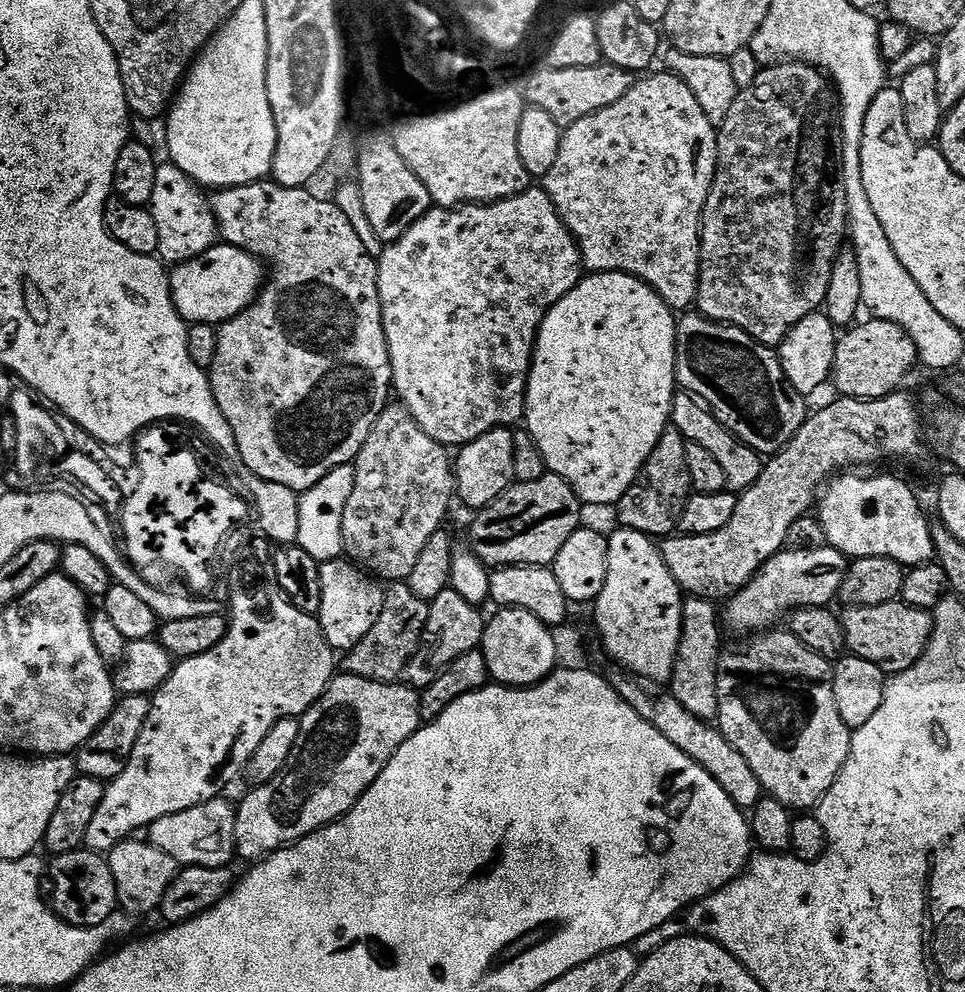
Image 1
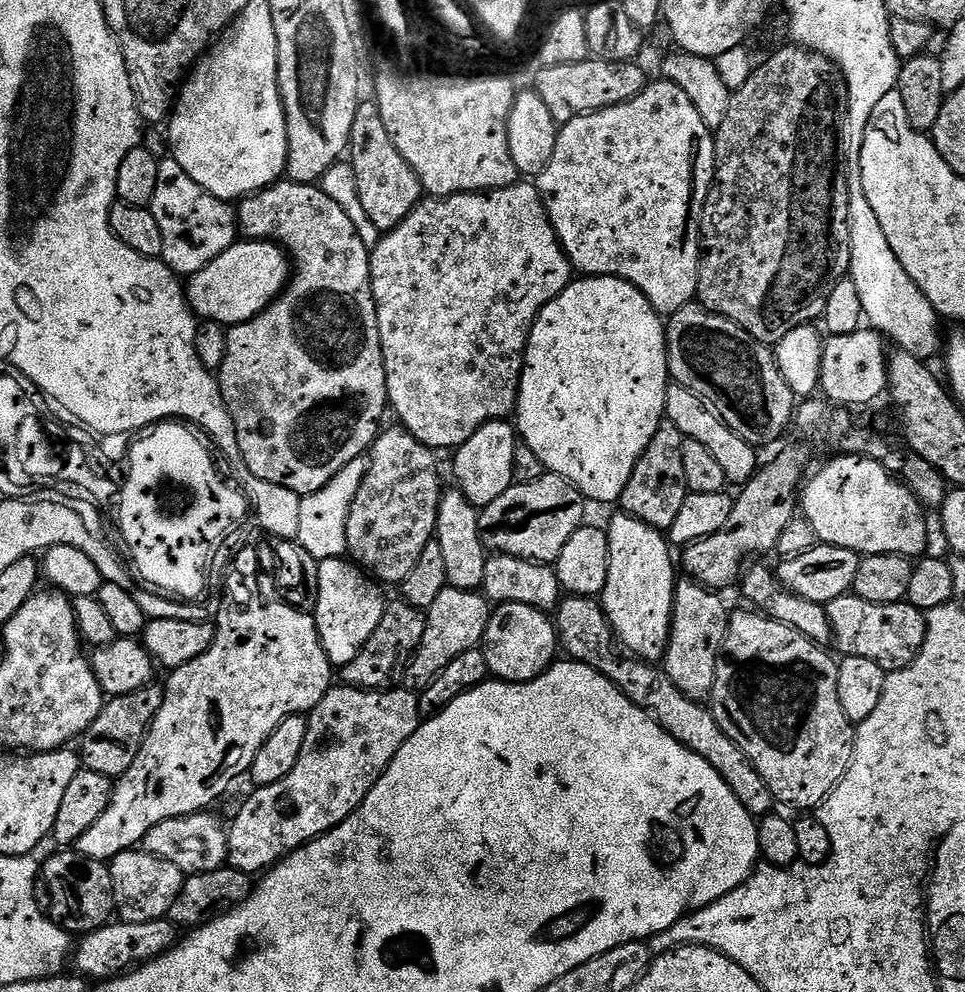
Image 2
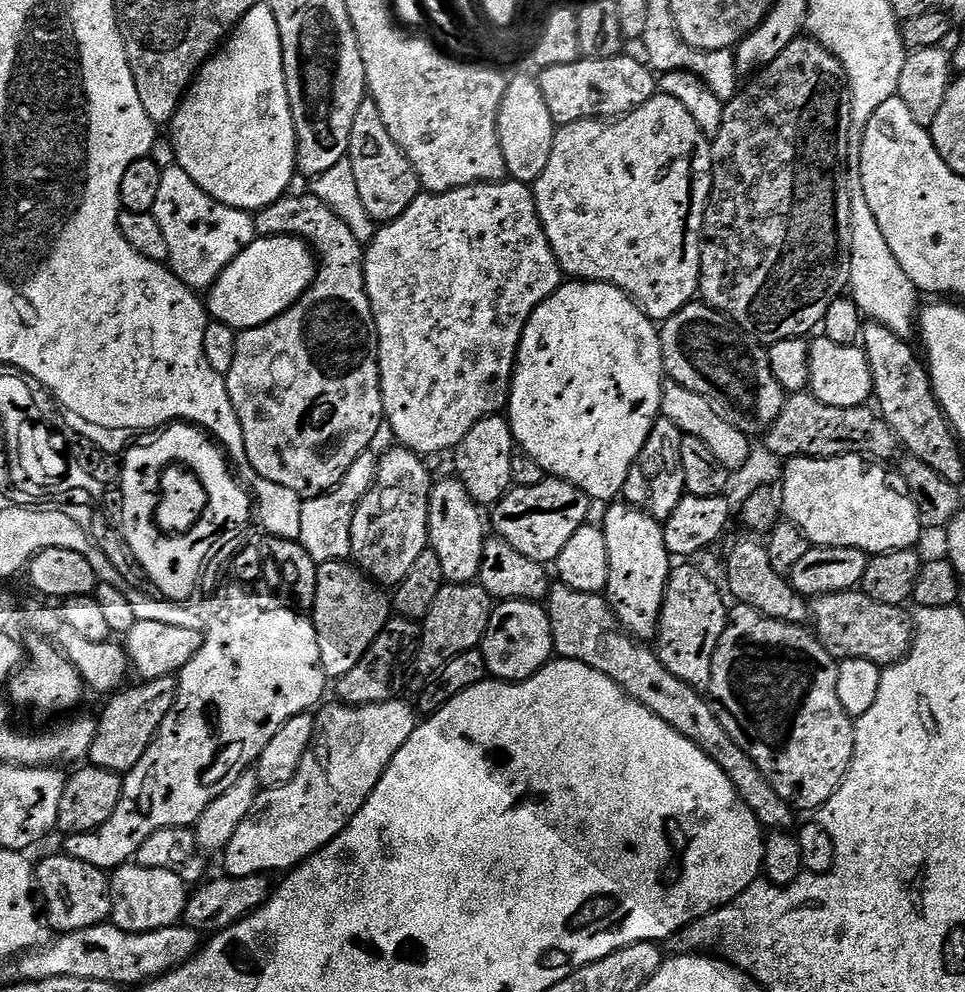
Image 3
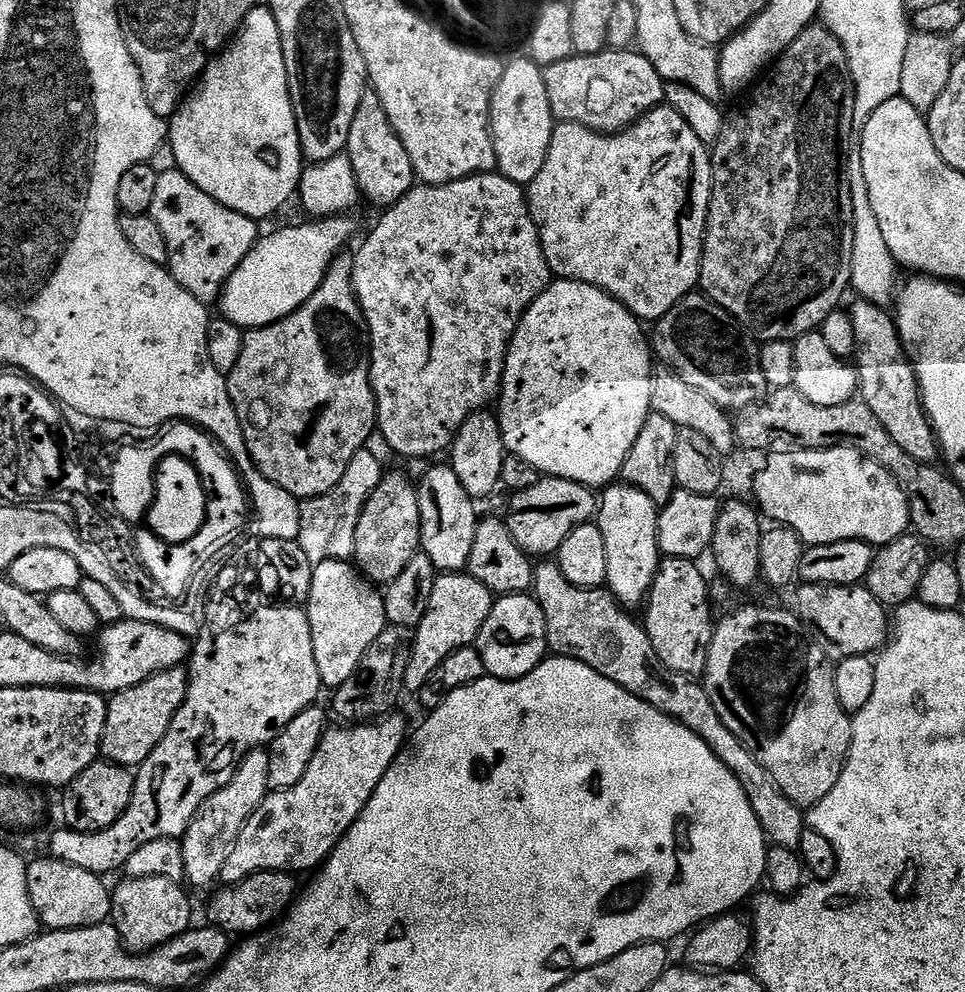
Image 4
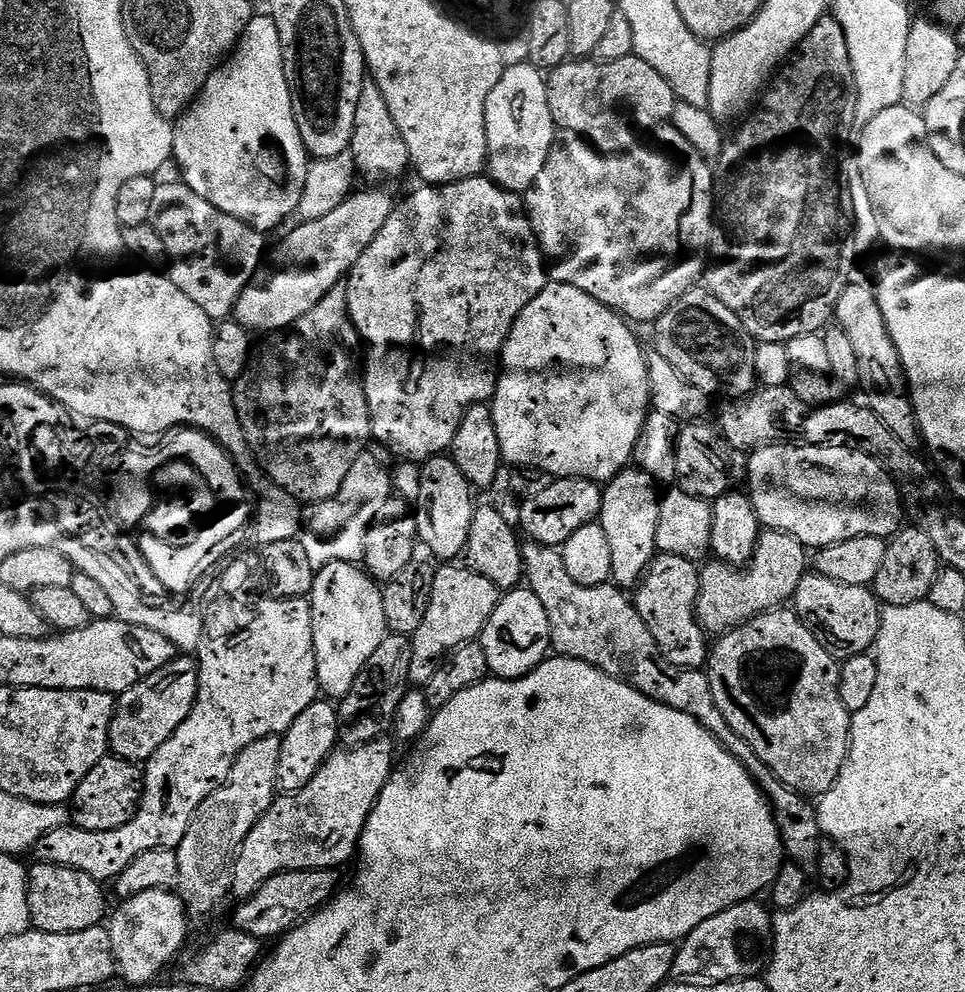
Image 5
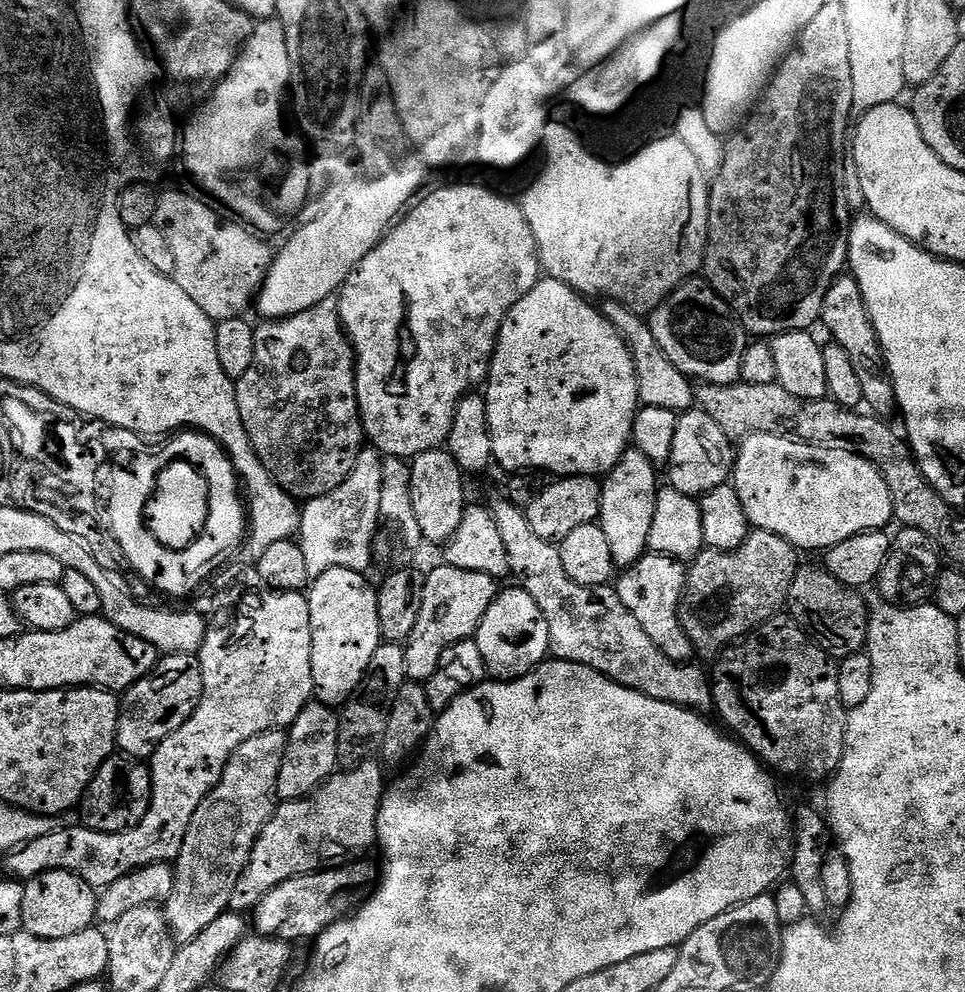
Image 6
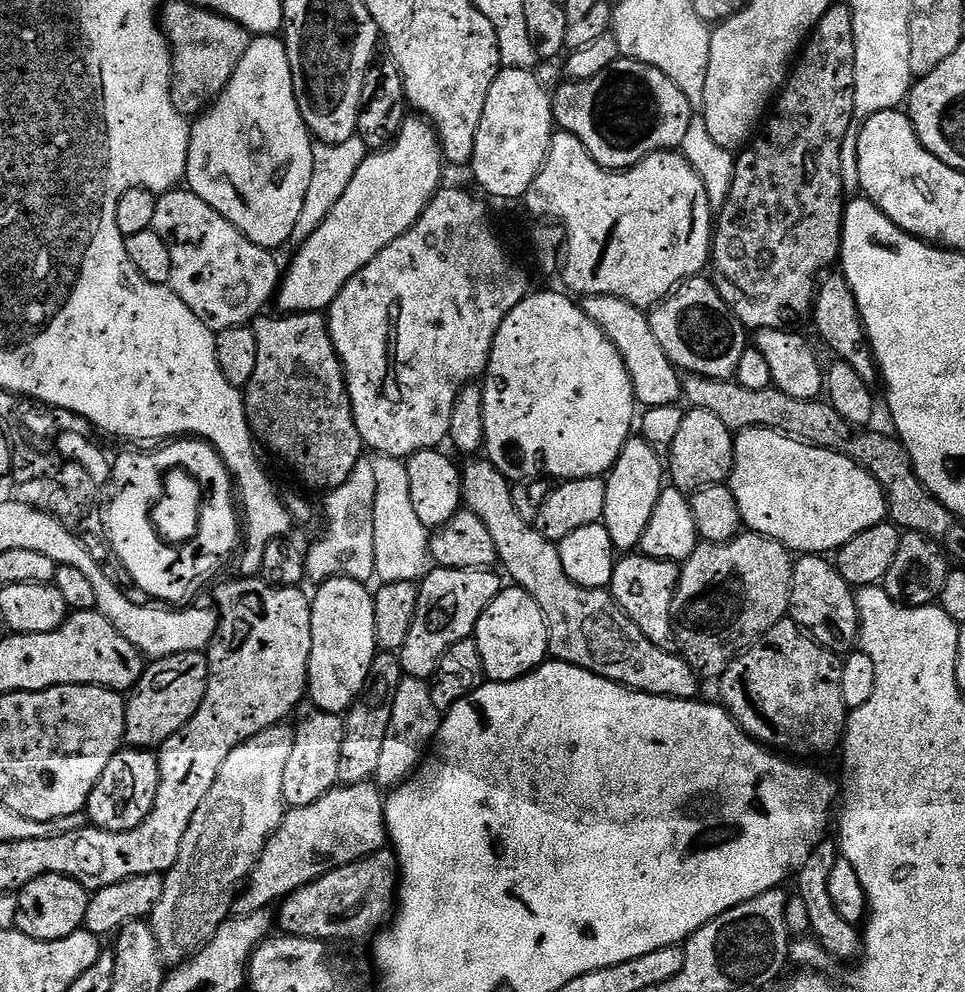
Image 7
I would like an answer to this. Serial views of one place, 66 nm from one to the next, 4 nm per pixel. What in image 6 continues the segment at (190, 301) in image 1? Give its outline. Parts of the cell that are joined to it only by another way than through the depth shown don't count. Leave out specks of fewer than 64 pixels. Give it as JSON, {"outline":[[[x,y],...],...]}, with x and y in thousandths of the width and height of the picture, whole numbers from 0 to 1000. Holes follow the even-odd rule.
{"outline":[[[424,155],[411,169],[398,173],[395,177],[385,177],[382,181],[366,180],[344,202],[343,206],[336,207],[334,216],[325,220],[320,226],[312,225],[311,231],[291,248],[283,257],[282,266],[278,276],[268,290],[268,295],[263,302],[263,310],[274,318],[275,324],[297,323],[299,319],[308,319],[335,302],[343,302],[352,293],[359,280],[392,248],[392,244],[400,237],[402,231],[415,221],[417,215],[432,201],[433,195],[440,189],[439,173],[441,166],[434,157]]]}

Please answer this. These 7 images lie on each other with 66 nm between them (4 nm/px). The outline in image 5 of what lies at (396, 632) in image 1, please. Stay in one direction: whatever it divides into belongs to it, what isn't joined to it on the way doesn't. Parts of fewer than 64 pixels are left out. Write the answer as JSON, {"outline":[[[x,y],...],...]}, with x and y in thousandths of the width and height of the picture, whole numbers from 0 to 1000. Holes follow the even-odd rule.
{"outline":[[[404,639],[398,644],[396,651],[388,655],[379,671],[375,671],[375,679],[367,683],[363,700],[359,700],[350,707],[353,751],[369,754],[372,750],[382,750],[385,746],[395,745],[405,735],[406,726],[412,716],[412,708],[417,708],[417,704],[425,697],[426,658],[426,644],[409,639]]]}

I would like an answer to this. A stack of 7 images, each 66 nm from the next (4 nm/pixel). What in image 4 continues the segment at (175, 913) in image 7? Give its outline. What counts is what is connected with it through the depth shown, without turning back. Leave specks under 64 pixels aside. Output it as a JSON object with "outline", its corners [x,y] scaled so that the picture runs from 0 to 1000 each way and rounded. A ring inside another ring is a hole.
{"outline":[[[266,756],[255,760],[253,767],[246,772],[242,784],[230,796],[218,800],[213,808],[201,821],[197,833],[190,841],[191,882],[194,890],[203,895],[216,895],[225,890],[230,881],[230,873],[234,873],[234,865],[238,865],[238,857],[242,857],[242,849],[247,849],[247,841],[251,841],[251,833],[272,813],[280,797],[280,764],[277,757]]]}

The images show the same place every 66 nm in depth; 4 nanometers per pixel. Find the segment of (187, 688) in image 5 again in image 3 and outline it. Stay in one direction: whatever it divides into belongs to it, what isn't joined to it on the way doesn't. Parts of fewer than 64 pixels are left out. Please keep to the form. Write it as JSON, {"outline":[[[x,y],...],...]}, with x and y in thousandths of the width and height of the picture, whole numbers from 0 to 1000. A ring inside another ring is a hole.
{"outline":[[[182,681],[160,683],[141,688],[141,691],[138,689],[111,703],[109,710],[112,711],[102,718],[99,739],[93,748],[91,766],[94,773],[132,780],[139,772],[143,772],[143,768],[147,768],[147,760],[151,760],[162,745],[172,720],[176,720],[176,712],[180,712],[182,688]]]}

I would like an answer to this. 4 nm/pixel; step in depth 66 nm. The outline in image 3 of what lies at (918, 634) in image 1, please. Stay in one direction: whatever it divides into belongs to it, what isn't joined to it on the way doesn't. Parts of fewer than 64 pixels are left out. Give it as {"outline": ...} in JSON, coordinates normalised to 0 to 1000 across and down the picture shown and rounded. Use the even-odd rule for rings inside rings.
{"outline":[[[894,595],[861,597],[840,606],[839,629],[846,644],[867,667],[897,663],[897,667],[919,671],[928,669],[945,654],[947,625],[937,616],[931,609],[906,607]]]}

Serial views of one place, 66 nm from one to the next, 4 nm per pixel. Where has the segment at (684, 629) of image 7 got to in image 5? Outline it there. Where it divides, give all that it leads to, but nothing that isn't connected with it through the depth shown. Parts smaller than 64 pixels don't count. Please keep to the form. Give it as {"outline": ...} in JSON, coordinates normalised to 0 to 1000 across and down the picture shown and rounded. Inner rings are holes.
{"outline":[[[801,532],[789,535],[779,564],[773,571],[750,569],[739,564],[725,573],[721,622],[731,638],[749,639],[767,629],[816,610],[827,587],[839,573],[839,556],[827,542]]]}

